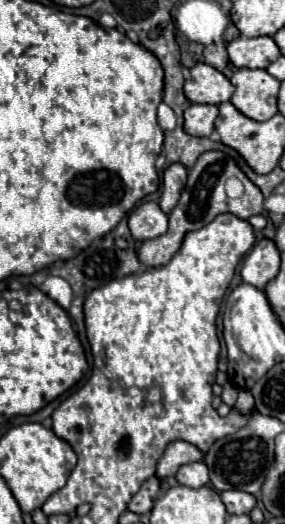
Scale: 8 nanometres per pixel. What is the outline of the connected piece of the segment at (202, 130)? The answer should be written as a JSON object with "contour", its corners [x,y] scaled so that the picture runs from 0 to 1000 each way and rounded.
{"contour":[[[670,198],[649,210],[642,248],[663,260],[740,260],[747,233],[754,233],[761,218],[768,218],[761,202],[740,202],[740,198]]]}

